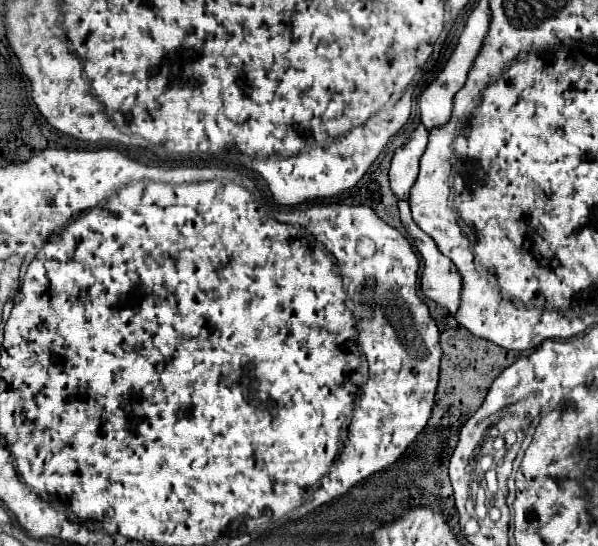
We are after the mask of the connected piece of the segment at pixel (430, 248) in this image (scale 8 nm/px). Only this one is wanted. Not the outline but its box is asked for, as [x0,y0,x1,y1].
[399,201,463,315]

